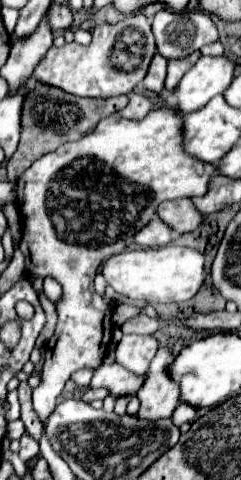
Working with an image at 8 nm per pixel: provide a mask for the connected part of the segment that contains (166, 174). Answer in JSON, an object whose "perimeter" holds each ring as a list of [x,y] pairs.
{"perimeter":[[[157,108],[157,110],[151,110],[143,120],[127,120],[127,118],[123,118],[123,116],[119,116],[119,114],[113,114],[113,116],[107,116],[107,118],[103,118],[99,124],[97,124],[97,128],[91,132],[91,134],[87,134],[87,136],[83,136],[79,142],[67,142],[67,144],[63,144],[63,146],[59,146],[55,152],[49,152],[49,154],[45,154],[45,156],[41,156],[37,162],[33,162],[25,172],[23,172],[23,176],[19,176],[19,180],[17,180],[17,204],[21,204],[19,206],[19,212],[21,212],[21,216],[23,216],[23,240],[21,240],[21,250],[23,250],[23,254],[27,256],[27,252],[29,252],[29,262],[31,262],[31,266],[29,266],[29,272],[33,272],[33,274],[39,274],[39,276],[51,276],[51,278],[55,278],[61,286],[63,286],[63,294],[61,294],[61,300],[57,302],[57,314],[59,314],[59,322],[57,322],[57,330],[55,330],[55,336],[49,340],[47,343],[48,349],[45,349],[45,355],[43,357],[43,372],[41,372],[41,382],[39,382],[39,386],[37,388],[33,388],[33,410],[39,414],[39,418],[43,420],[43,424],[45,424],[45,420],[47,420],[47,416],[55,410],[55,398],[61,394],[61,390],[63,390],[63,386],[65,386],[65,382],[71,378],[71,374],[73,372],[77,372],[77,370],[81,370],[81,368],[97,368],[97,366],[101,366],[101,362],[103,362],[103,348],[101,348],[101,344],[103,344],[103,340],[105,340],[105,328],[103,328],[103,324],[105,324],[105,318],[111,318],[113,316],[113,312],[115,312],[115,308],[111,308],[111,302],[107,302],[103,296],[99,296],[97,292],[93,292],[93,278],[95,278],[95,274],[97,274],[97,268],[101,266],[101,262],[105,262],[109,256],[113,256],[113,254],[119,254],[119,252],[123,252],[125,250],[125,240],[127,240],[127,244],[129,242],[133,242],[133,236],[149,222],[149,220],[153,220],[155,218],[155,210],[157,210],[157,206],[163,202],[163,200],[173,200],[173,198],[193,198],[193,196],[203,196],[205,192],[207,192],[207,182],[209,182],[209,178],[211,178],[211,174],[215,172],[215,166],[213,164],[207,164],[207,162],[201,162],[201,160],[197,160],[197,158],[191,158],[191,156],[187,156],[185,152],[183,152],[183,146],[181,146],[181,142],[183,142],[183,136],[181,136],[181,118],[179,118],[179,114],[175,114],[173,110],[169,110],[169,108]]]}

